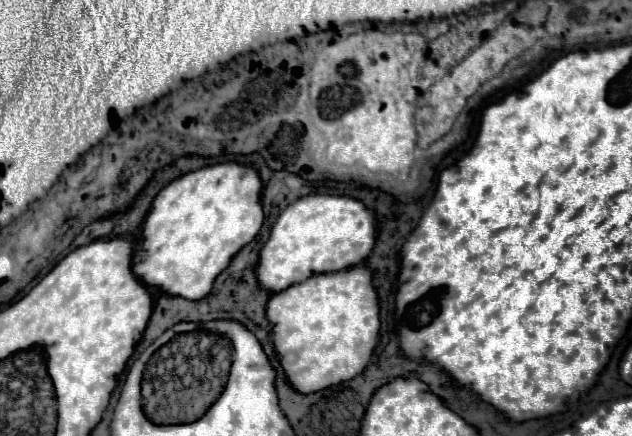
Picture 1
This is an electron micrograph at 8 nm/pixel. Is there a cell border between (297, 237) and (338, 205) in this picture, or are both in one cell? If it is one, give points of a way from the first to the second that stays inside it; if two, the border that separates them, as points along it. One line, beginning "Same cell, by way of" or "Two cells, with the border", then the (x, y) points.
Same cell, by way of (319, 221)

